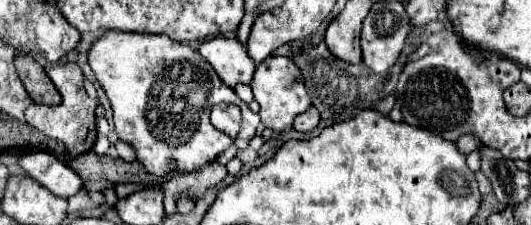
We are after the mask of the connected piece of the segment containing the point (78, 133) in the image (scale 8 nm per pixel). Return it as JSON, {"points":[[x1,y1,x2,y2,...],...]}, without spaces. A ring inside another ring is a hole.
{"points":[[67,62,67,64,47,64,45,66,47,76,53,80,53,84,59,88,61,94,61,104,57,106,29,106,25,116,27,122,31,126,35,126,37,130,41,130,45,136,61,140,67,146,69,156,79,156,85,154,93,148,95,144,95,136,97,136,97,122,95,122,95,108,97,108,97,100,89,98,85,88,83,88,83,72,75,62],[39,108,43,108,39,114]]}

